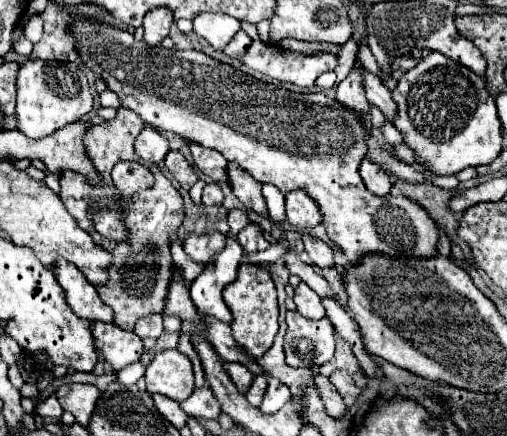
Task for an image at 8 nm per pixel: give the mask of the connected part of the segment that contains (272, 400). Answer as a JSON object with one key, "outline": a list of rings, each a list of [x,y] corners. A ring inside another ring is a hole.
{"outline":[[[268,378],[268,390],[264,394],[264,400],[260,404],[260,410],[262,412],[276,412],[280,410],[288,400],[292,398],[290,390],[286,384],[282,384],[280,380],[276,378]]]}

